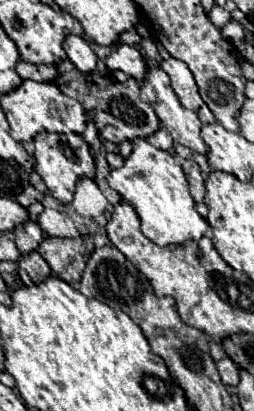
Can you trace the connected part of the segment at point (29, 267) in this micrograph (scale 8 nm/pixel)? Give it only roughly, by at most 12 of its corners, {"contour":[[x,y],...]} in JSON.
{"contour":[[32,252],[18,260],[34,284],[50,278],[48,262]]}

